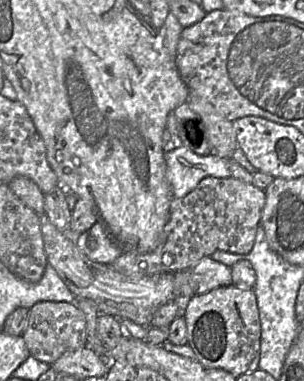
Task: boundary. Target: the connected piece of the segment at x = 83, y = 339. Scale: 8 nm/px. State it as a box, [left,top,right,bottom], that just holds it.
[21,301,88,365]

